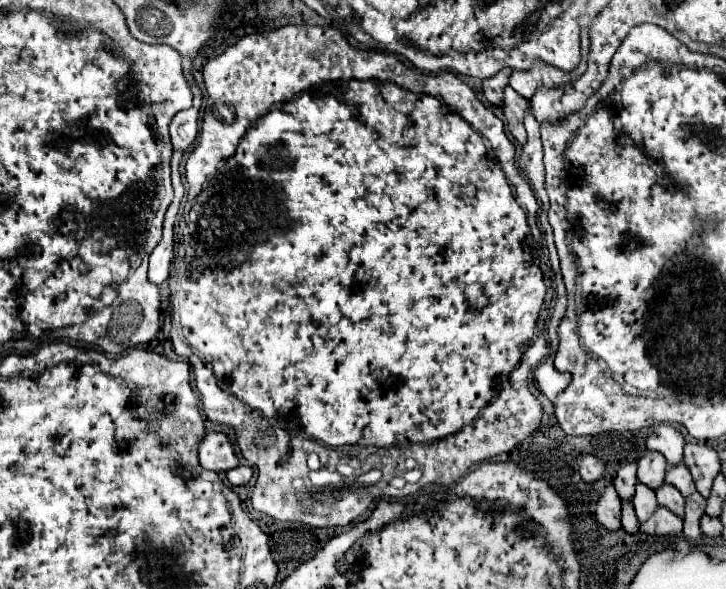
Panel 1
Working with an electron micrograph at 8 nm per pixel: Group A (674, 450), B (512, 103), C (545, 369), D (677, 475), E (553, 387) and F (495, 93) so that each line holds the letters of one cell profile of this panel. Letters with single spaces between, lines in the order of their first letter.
A
B
C E
D
F

